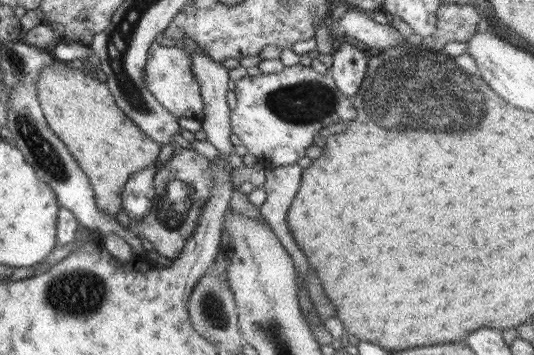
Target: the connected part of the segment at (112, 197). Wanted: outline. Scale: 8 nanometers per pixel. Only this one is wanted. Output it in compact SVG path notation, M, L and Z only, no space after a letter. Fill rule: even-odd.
M54 59L50 66L41 70L37 80L37 97L48 126L54 131L56 137L68 146L70 154L78 162L80 169L88 175L88 181L94 190L96 207L102 213L115 218L122 209L121 194L128 180L136 172L153 166L157 162L161 148L124 114L106 83L90 76L87 69L74 69L66 64L68 62Z

